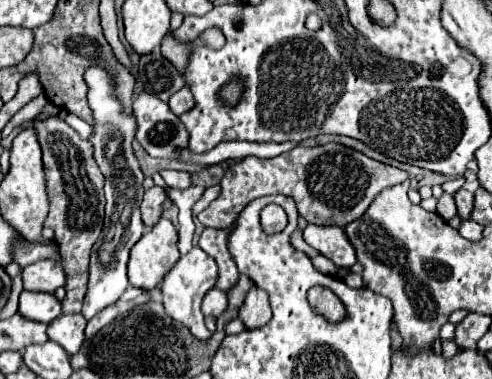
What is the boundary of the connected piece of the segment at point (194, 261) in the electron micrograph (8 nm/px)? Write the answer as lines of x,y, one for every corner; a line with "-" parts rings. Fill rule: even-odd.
194,246
188,254
184,254
176,266
164,276
162,280
162,304
164,304
164,310
170,318
178,320
180,324
184,324
192,334
194,338
202,340
202,342
208,342
212,338
212,332
206,328
204,320
202,320
202,312
200,312
200,302
202,302
202,296
214,288
214,282
216,282
216,276
218,276
218,268
216,268
216,260
212,256
208,256
200,246

